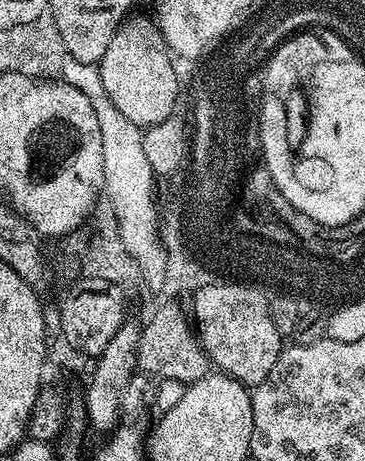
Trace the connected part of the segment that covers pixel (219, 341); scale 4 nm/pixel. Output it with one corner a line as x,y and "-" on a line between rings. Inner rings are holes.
237,286
214,287
199,294
197,312
202,322
202,329
197,332
198,340
211,363
247,388
263,382
284,349
284,335
272,320
268,300
255,290

